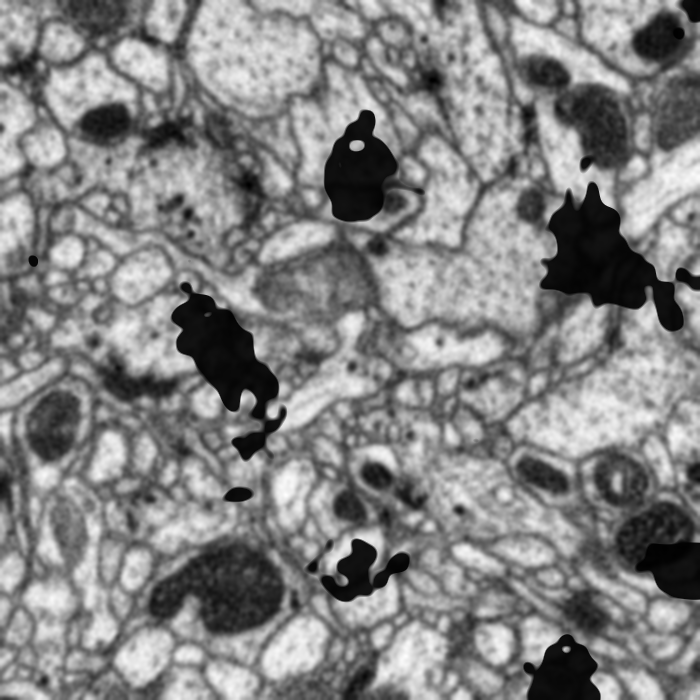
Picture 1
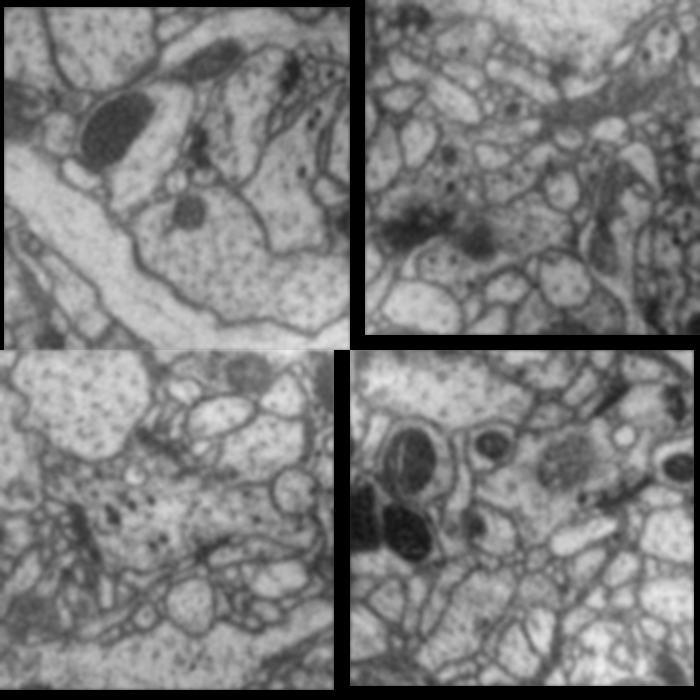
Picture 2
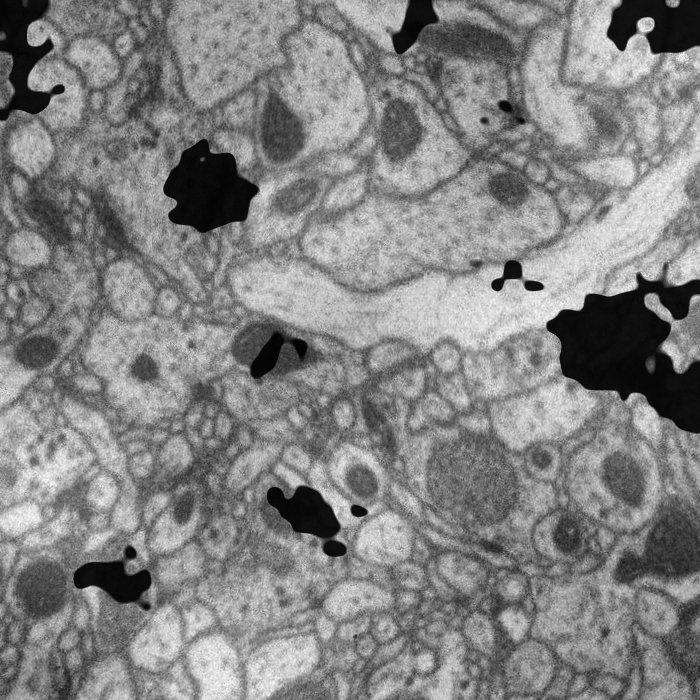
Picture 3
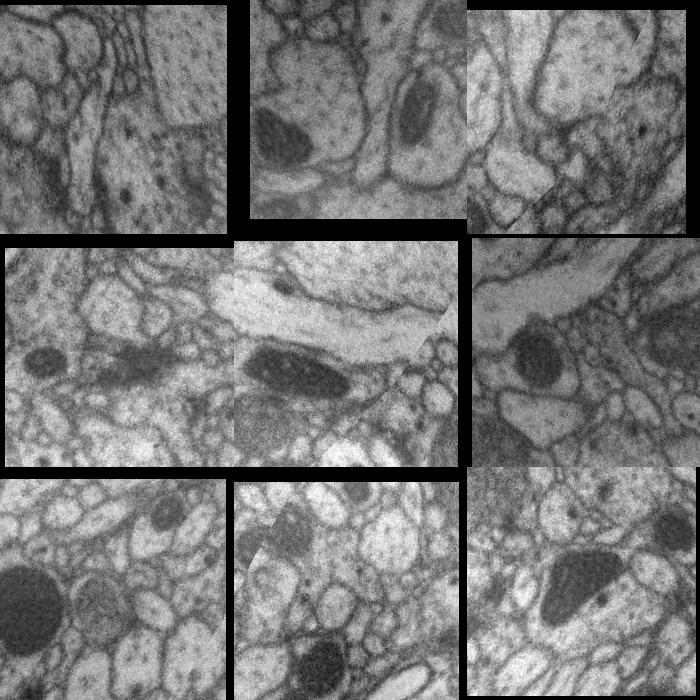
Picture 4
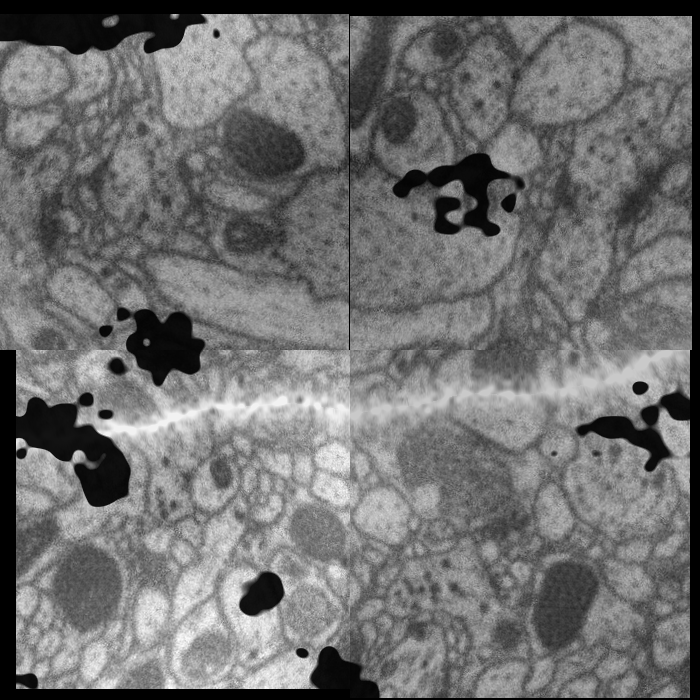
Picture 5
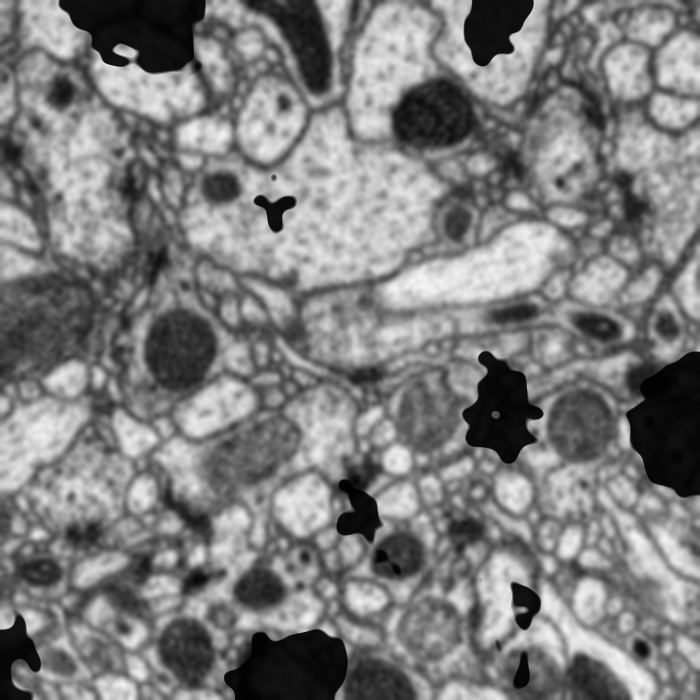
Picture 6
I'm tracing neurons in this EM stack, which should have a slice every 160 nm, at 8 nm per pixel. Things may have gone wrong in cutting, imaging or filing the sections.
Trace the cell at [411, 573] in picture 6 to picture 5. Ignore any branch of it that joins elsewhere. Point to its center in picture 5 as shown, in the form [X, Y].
[333, 540]

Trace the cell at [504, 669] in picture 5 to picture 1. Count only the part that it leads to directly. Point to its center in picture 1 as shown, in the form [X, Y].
[544, 642]

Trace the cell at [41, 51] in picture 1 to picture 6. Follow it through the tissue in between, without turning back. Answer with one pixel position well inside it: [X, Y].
[650, 26]

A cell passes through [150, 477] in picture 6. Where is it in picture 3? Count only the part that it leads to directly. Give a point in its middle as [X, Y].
[560, 538]

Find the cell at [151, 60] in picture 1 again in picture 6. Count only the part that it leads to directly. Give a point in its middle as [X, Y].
[627, 66]

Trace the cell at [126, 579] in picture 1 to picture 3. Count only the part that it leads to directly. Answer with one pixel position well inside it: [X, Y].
[175, 527]

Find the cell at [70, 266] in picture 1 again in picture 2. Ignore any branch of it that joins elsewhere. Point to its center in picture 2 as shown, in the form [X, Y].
[274, 581]

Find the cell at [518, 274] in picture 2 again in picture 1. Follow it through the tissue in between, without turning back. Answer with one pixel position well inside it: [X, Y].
[237, 686]

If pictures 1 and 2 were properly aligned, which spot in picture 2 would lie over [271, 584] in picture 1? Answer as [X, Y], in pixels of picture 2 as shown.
[440, 239]

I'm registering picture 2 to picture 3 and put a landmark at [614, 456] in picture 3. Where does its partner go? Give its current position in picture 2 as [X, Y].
[412, 443]

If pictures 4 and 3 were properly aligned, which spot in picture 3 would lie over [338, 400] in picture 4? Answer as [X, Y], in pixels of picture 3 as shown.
[342, 376]

